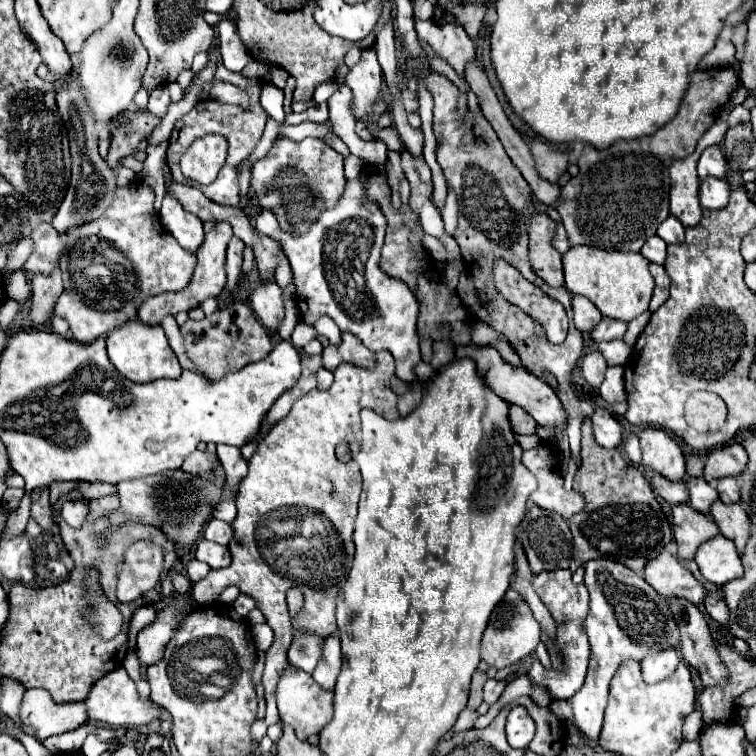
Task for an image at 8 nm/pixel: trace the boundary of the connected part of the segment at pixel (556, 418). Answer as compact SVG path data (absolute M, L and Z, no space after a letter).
M457 346L457 358L463 358L463 356L473 358L477 362L477 366L479 366L479 372L485 376L487 384L491 384L491 388L499 396L505 396L505 400L509 400L511 404L517 404L517 406L525 408L527 412L531 412L531 416L537 420L539 426L547 426L555 434L565 434L567 432L567 412L565 412L561 400L557 398L557 394L553 392L553 388L547 386L541 378L529 374L523 368L515 368L515 366L503 362L501 354L491 346L487 346L487 348Z

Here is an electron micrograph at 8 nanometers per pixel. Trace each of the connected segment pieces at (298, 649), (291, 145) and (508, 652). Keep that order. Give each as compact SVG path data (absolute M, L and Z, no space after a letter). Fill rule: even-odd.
M297 632L297 636L293 638L293 644L289 646L287 658L289 662L293 662L293 666L305 672L313 672L315 664L321 658L321 646L323 646L323 640L317 640L317 636L309 636L307 632Z
M305 138L301 142L277 140L277 144L273 144L267 156L263 156L257 162L253 172L255 174L253 184L257 182L257 196L261 184L269 188L269 196L267 198L259 196L259 204L263 208L277 212L279 224L281 228L285 228L285 232L293 232L293 234L307 232L309 224L317 218L317 214L325 208L333 208L333 204L337 204L337 200L341 198L341 192L345 188L343 164L345 158L319 138ZM273 190L281 194L281 204L273 204L273 196L271 196Z
M507 590L507 594L495 606L495 610L487 622L487 630L481 640L481 660L497 670L507 668L507 666L519 662L521 658L529 656L531 652L535 652L535 646L539 644L539 634L541 634L541 628L539 628L537 620L533 618L529 606L521 600L521 596L515 590Z

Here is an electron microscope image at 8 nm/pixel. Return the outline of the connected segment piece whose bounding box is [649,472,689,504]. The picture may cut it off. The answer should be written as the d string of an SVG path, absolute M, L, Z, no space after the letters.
M651 472L649 480L651 480L653 490L655 490L663 500L667 500L669 504L681 504L681 502L685 502L685 500L689 498L683 480L673 482L673 480L667 480L665 476L659 476L657 472Z

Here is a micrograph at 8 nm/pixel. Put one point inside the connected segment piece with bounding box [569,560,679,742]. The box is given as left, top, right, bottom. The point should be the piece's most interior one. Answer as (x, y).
(627, 619)

